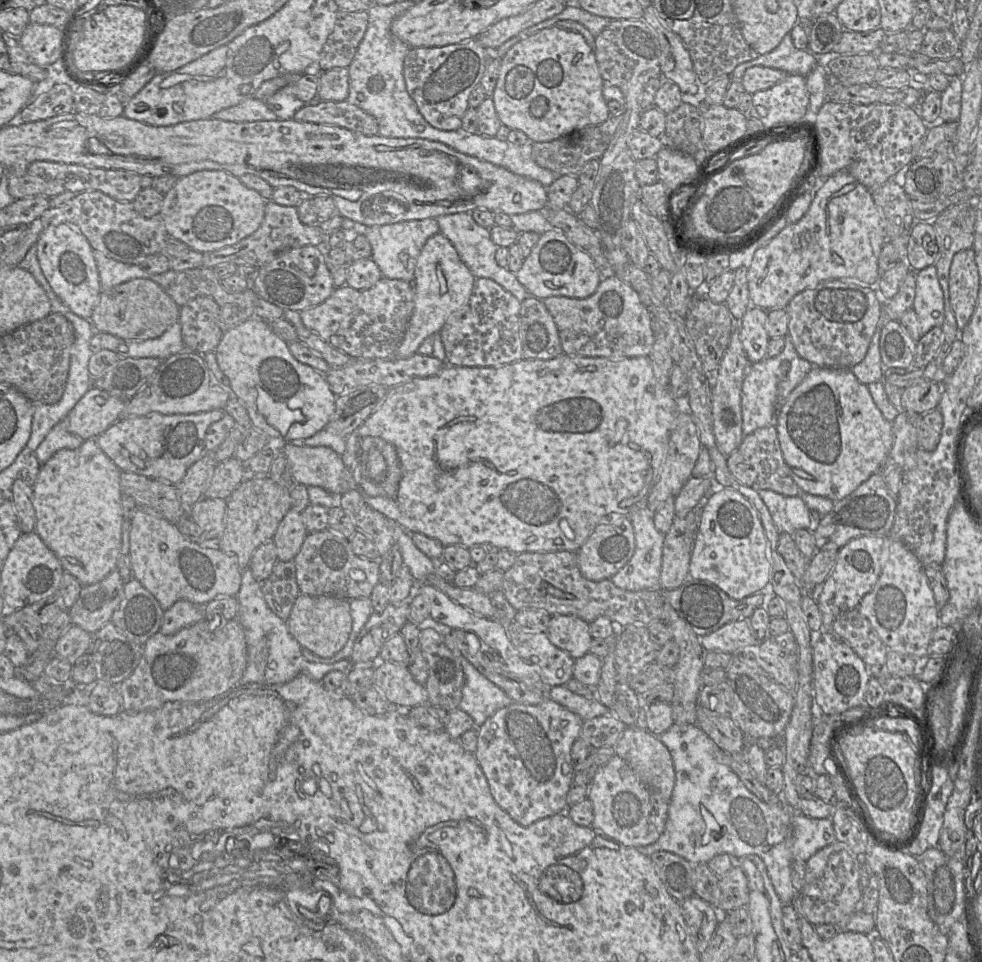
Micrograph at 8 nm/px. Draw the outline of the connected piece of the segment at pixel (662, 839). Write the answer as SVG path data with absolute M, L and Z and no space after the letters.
M673 725L670 729L663 732L662 734L654 735L668 748L676 772L676 779L672 796L668 805L668 816L663 833L660 835L656 842L647 846L637 847L637 849L642 854L647 855L649 857L655 852L666 851L677 854L691 863L704 864L707 864L707 862L710 861L714 856L722 853L729 854L730 856L735 856L737 858L743 858L748 855L758 855L766 865L771 883L783 906L793 905L793 902L795 901L798 893L795 891L791 879L792 862L795 860L802 860L804 862L807 862L809 858L812 857L820 849L828 845L831 845L837 841L831 818L811 818L807 817L799 811L792 810L787 805L770 805L762 801L759 797L757 797L755 794L753 794L746 788L746 786L742 783L739 777L727 765L722 763L722 752L724 751L721 750L717 746L717 744L697 725Z

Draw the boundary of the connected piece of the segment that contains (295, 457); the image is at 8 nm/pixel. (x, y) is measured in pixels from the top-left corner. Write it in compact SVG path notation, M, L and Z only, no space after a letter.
M301 442L286 443L282 450L294 483L321 487L336 497L354 487L341 455L330 447L311 447Z

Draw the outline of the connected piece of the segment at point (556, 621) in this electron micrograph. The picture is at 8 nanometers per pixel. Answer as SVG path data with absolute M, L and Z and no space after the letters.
M553 615L546 633L552 644L567 652L573 659L589 653L592 640L589 623L579 617Z

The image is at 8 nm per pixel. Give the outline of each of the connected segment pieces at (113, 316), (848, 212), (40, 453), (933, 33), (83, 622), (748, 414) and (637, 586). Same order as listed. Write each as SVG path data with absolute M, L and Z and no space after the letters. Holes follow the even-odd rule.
M136 278L102 291L90 321L94 331L108 333L122 339L146 340L161 336L179 320L180 307L156 282Z
M841 170L821 182L814 191L814 197L808 211L796 223L791 223L780 231L770 242L756 250L753 255L752 262L747 272L748 289L751 305L762 308L764 310L786 309L789 302L798 293L808 289L815 288L819 283L842 278L855 278L863 282L865 285L874 286L880 278L878 272L878 258L885 244L884 222L873 201L872 194L868 188L859 183L850 173Z
M66 417L50 430L36 449L35 455L42 466L57 451L61 449L76 449L82 444L83 441L84 440L82 440L79 436L72 434L68 430L68 420Z
M924 30L925 35L918 53L933 59L950 59L959 56L961 43L957 40L953 31Z
M117 569L101 581L83 586L80 594L68 610L71 622L90 634L95 633L111 617L124 597L125 581Z
M789 335L784 338L785 346L779 355L751 363L746 371L741 400L743 438L759 428L775 425L777 398L778 400L787 399L814 367L812 363L799 356ZM783 361L790 363L790 369L786 377L779 381L777 370Z
M637 507L630 514L624 515L631 521L635 533L635 552L631 559L616 574L610 577L615 586L623 590L661 590L660 574L662 550L665 535L654 525L654 512L647 507Z

